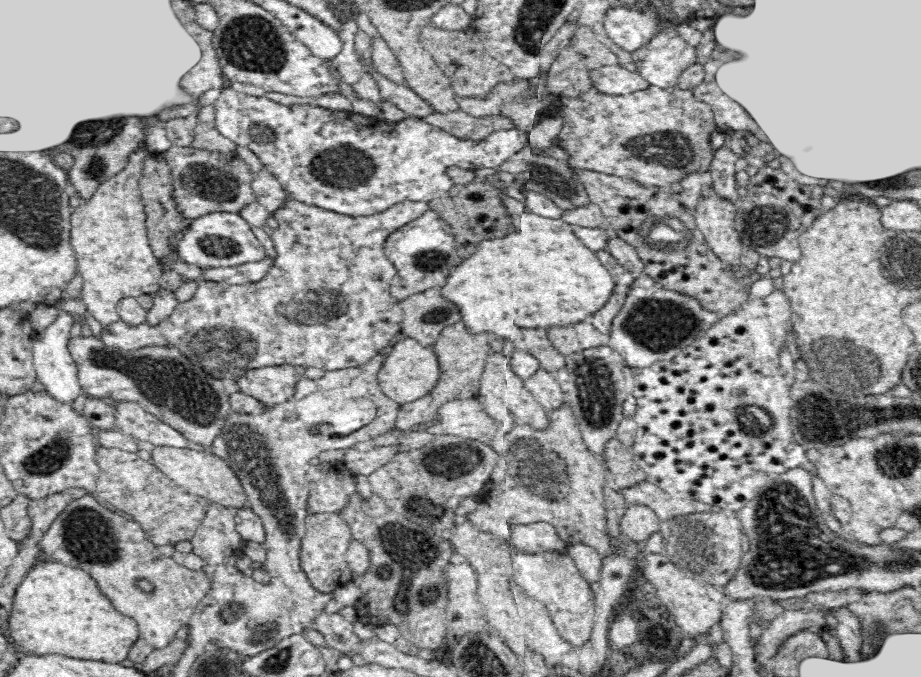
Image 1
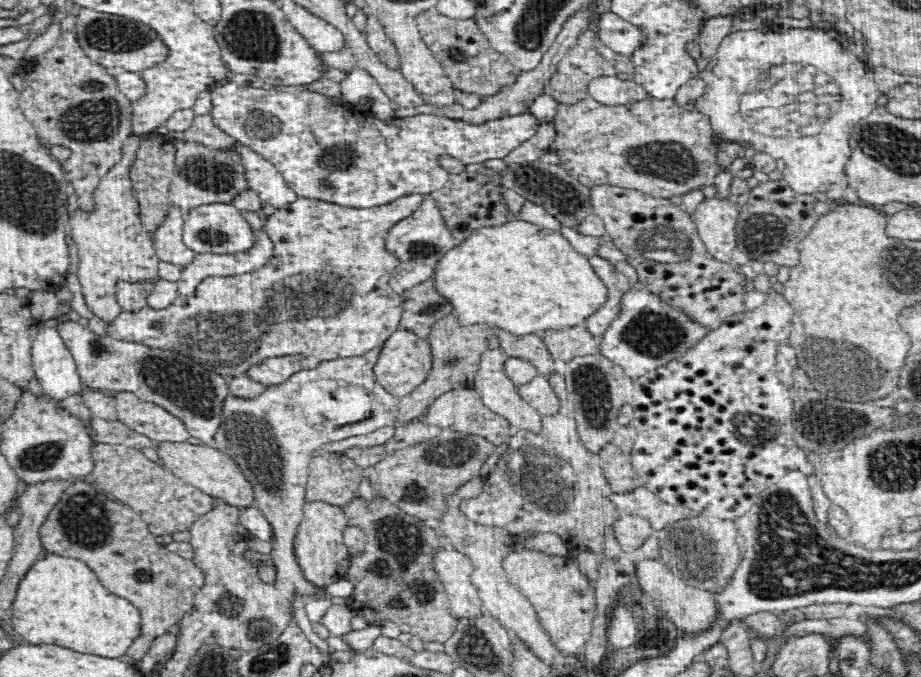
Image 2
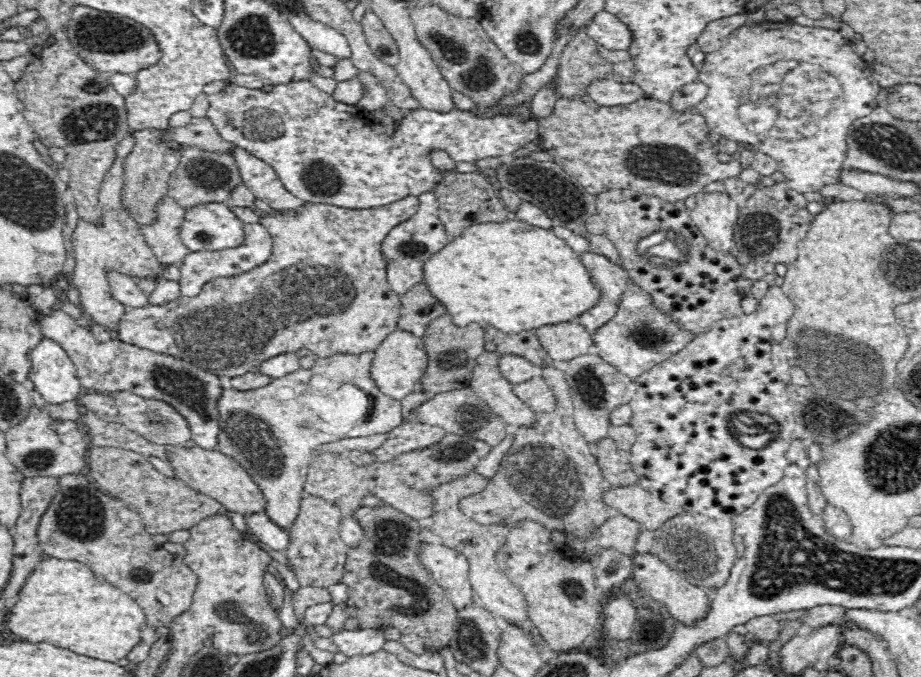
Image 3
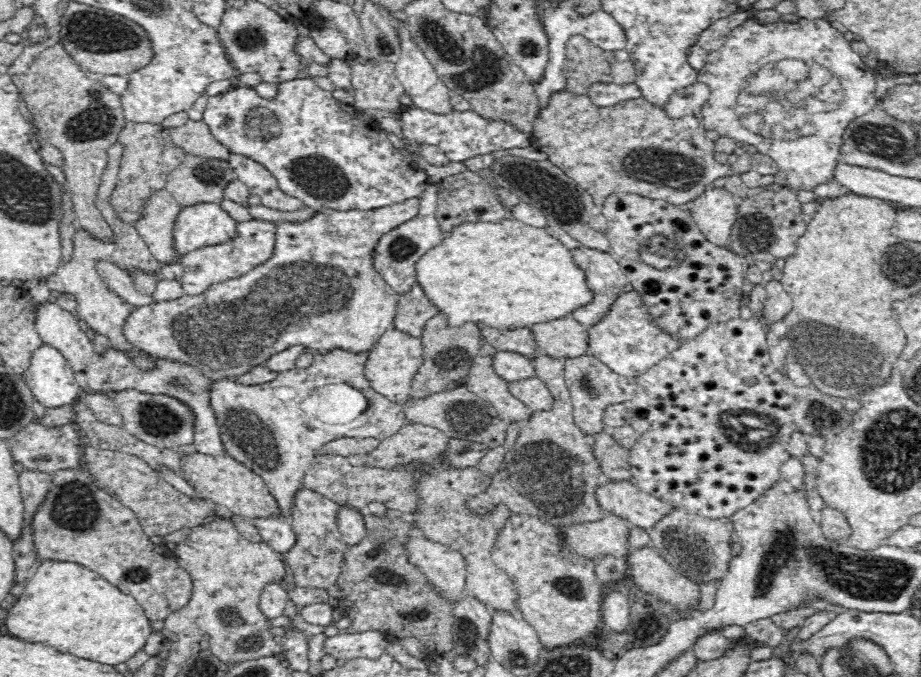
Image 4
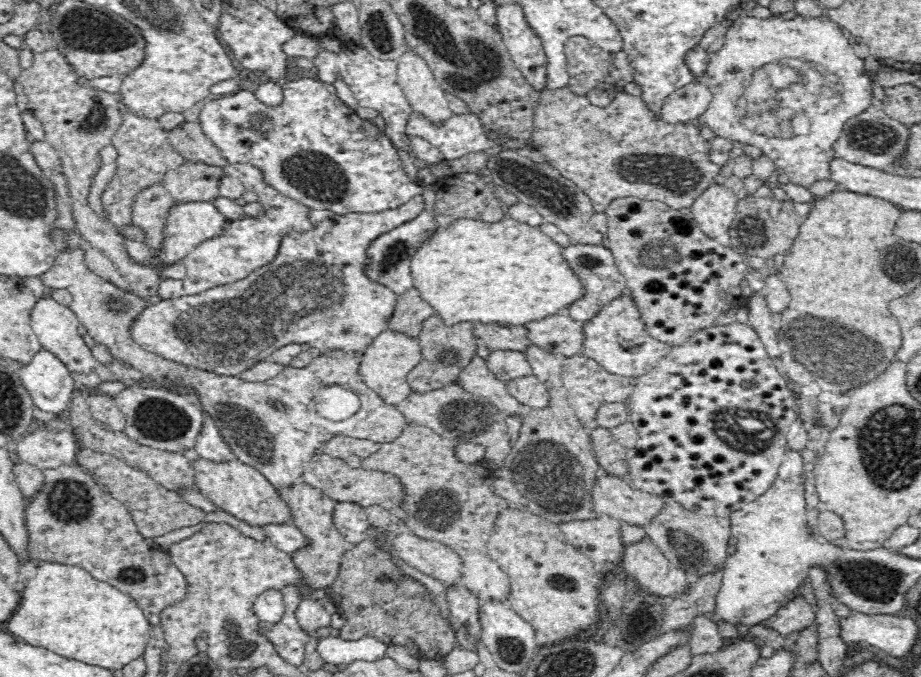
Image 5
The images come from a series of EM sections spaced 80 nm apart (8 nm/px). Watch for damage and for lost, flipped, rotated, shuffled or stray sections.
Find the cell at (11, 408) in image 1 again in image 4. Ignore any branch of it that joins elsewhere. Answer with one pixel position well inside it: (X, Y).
(38, 449)

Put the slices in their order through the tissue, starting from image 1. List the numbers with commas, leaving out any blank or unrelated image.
1, 2, 3, 4, 5

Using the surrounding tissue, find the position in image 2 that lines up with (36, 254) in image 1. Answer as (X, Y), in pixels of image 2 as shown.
(36, 245)

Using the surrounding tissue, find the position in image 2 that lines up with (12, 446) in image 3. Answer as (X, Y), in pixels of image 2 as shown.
(12, 446)

